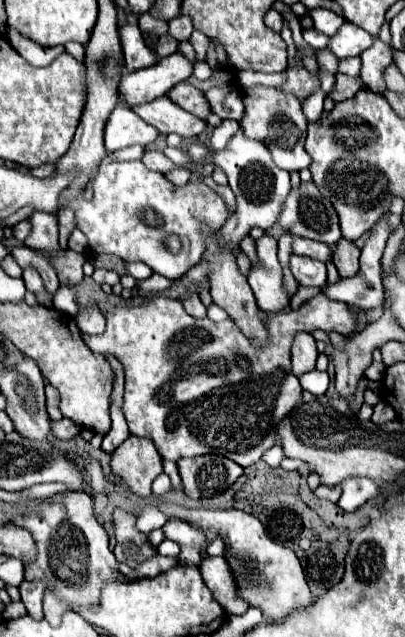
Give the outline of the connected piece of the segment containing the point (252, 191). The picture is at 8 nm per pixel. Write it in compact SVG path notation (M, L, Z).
M239 130L231 138L229 150L213 152L211 162L225 170L229 178L229 186L237 198L237 214L231 214L231 218L221 226L221 238L225 240L225 248L237 250L241 240L245 238L245 234L249 234L253 226L261 226L263 230L267 230L277 222L281 214L281 204L285 202L285 196L291 190L289 172L277 168L265 144L261 144L259 140L247 140L243 136L243 130Z

